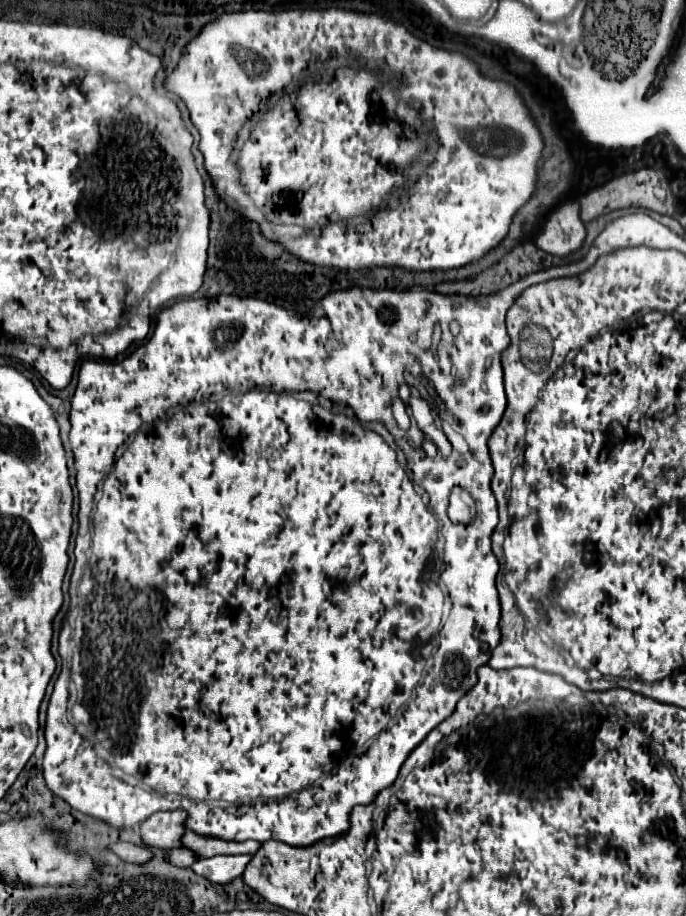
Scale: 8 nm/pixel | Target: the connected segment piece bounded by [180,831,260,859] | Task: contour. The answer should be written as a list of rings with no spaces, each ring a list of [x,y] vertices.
[[[186,831],[180,841],[182,841],[182,847],[194,851],[194,855],[198,859],[206,859],[206,857],[214,857],[214,855],[242,855],[242,853],[252,855],[260,847],[258,841],[242,841],[242,843],[216,841],[212,837],[200,837],[192,831]]]

